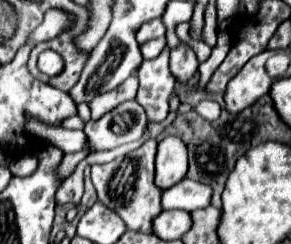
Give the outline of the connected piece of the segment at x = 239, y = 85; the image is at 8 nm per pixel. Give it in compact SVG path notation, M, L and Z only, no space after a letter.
M265 50L257 56L253 56L239 70L239 74L227 84L225 104L227 104L229 112L241 112L269 92L273 78L267 74L265 62L273 54L275 54L275 50Z

